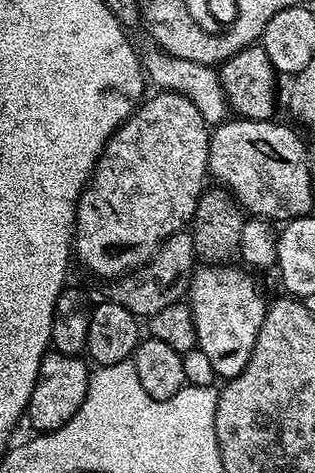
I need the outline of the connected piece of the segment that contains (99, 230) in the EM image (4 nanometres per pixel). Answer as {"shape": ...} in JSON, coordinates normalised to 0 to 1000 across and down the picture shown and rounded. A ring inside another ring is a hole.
{"shape":[[[511,190],[486,197],[492,203],[454,209],[451,218],[425,233],[422,245],[387,260],[384,266],[362,273],[362,283],[337,304],[324,332],[311,336],[311,347],[298,355],[295,368],[286,372],[283,391],[260,402],[260,412],[248,416],[248,442],[241,444],[241,461],[235,463],[235,522],[241,550],[263,558],[279,573],[298,584],[314,584],[333,596],[359,596],[403,579],[422,579],[438,573],[451,560],[473,554],[489,535],[527,514],[527,505],[581,488],[613,467],[622,452],[622,436],[635,427],[641,408],[660,389],[660,309],[667,307],[670,273],[648,258],[648,249],[635,241],[635,233],[622,233],[622,224],[610,224],[610,216],[597,216],[597,207],[584,207],[556,195],[521,195]]]}

